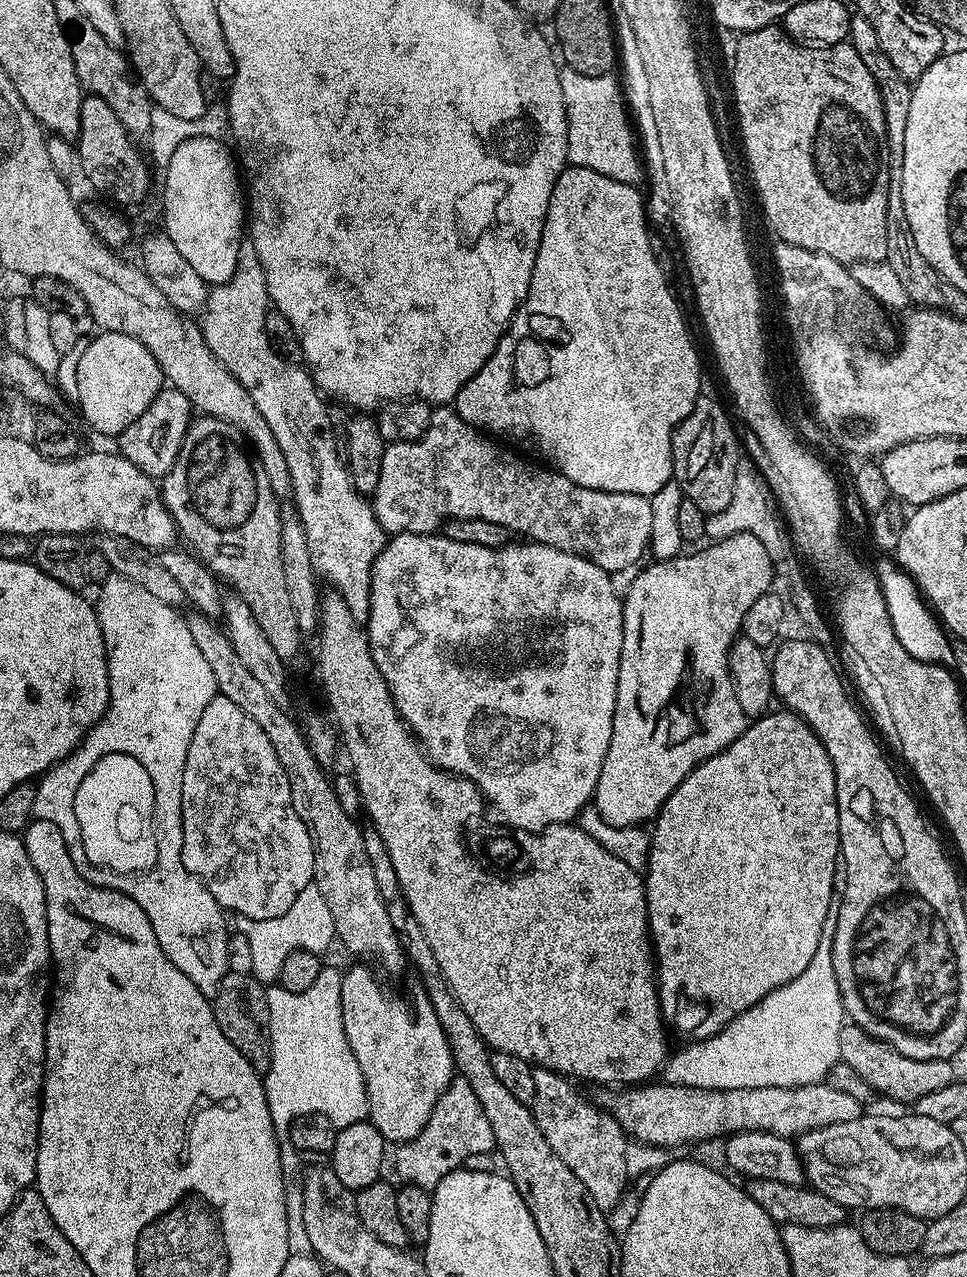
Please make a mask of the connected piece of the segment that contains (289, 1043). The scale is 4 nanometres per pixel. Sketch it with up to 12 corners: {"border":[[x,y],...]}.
{"border":[[344,1026],[270,1030],[277,1133],[299,1116],[368,1120]]}

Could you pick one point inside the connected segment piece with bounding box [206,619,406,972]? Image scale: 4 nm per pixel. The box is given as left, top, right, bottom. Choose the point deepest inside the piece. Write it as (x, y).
(343, 874)

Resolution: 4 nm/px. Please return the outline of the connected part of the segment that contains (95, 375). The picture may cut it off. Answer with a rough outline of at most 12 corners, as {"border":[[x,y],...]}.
{"border":[[101,331],[78,361],[84,420],[119,437],[165,387],[154,354]]}

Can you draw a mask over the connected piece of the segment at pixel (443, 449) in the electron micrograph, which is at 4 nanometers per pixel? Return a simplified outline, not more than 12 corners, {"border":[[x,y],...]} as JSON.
{"border":[[433,407],[388,444],[388,534],[482,519],[609,573],[639,561],[649,497],[590,490]]}

